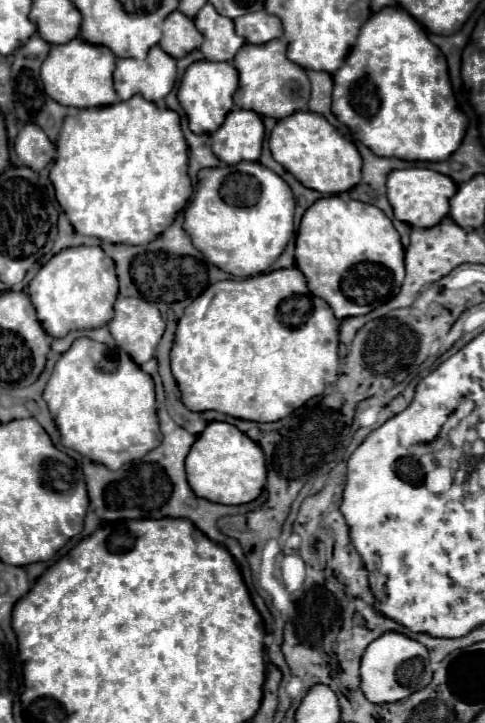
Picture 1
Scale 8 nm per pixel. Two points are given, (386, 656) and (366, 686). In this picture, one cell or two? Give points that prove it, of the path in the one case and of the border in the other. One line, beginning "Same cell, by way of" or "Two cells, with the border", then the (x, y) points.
Same cell, by way of (384, 681)

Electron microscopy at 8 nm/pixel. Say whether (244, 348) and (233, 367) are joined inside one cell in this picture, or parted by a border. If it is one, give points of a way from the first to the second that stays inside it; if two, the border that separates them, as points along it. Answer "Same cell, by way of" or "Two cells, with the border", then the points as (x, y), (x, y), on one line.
Same cell, by way of (240, 359)

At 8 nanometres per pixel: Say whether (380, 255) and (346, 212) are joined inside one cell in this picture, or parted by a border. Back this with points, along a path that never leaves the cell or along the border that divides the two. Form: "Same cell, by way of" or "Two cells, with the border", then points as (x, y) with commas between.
Same cell, by way of (366, 237)

